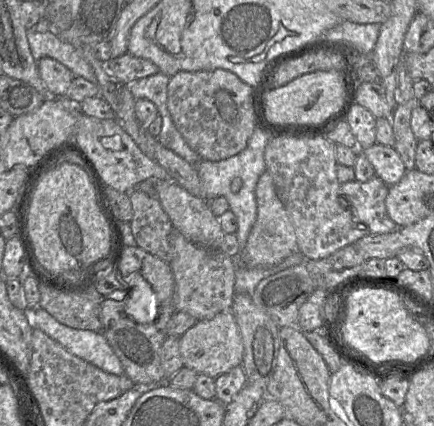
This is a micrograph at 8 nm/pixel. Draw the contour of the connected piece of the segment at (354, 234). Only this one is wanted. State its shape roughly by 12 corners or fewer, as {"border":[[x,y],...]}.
{"border":[[272,137],[267,171],[306,260],[370,234],[335,144]]}

